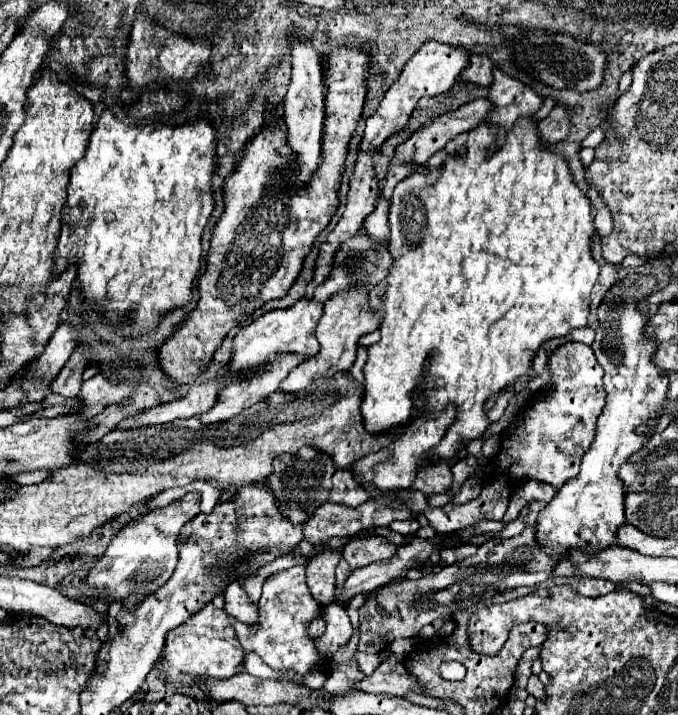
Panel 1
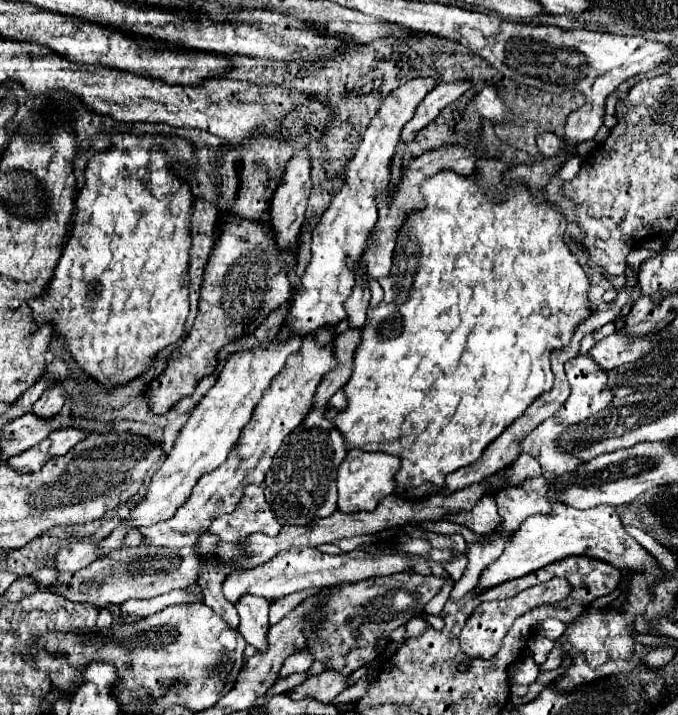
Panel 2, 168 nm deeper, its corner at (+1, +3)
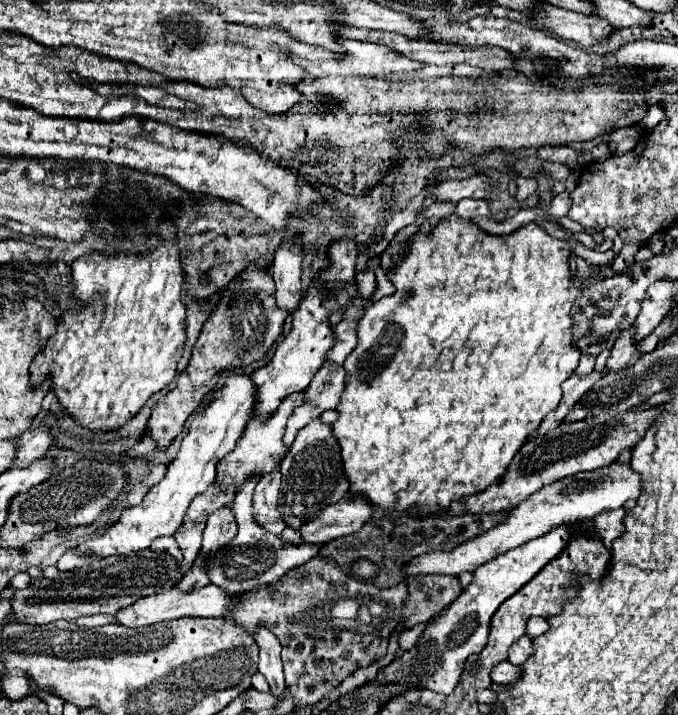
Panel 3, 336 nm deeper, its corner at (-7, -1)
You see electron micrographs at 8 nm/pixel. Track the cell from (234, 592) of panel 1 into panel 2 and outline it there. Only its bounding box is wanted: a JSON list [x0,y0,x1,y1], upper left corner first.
[236,595,270,653]

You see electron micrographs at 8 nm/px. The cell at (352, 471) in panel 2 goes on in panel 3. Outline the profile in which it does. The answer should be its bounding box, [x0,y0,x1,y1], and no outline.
[300,497,374,543]

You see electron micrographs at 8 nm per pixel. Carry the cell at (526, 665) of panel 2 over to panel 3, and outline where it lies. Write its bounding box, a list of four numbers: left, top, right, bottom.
[492,661,522,685]

